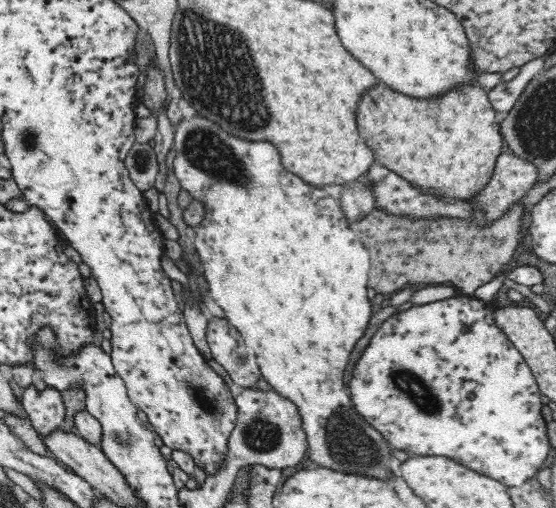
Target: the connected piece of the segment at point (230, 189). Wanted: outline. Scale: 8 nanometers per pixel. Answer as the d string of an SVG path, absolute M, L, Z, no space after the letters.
M199 114L192 119L183 118L176 125L172 149L174 150L174 172L180 186L187 190L193 199L203 204L203 210L205 210L203 219L194 227L194 230L196 231L195 248L202 259L202 270L208 281L208 295L223 308L230 325L241 332L244 342L255 352L265 381L268 381L279 395L290 399L298 407L298 412L302 417L302 428L308 437L309 459L321 467L329 467L329 469L343 471L343 473L363 473L369 477L381 477L381 480L389 481L389 477L395 474L395 471L399 475L399 469L391 465L393 448L373 426L369 425L365 419L361 419L361 415L353 408L349 393L343 386L343 371L347 367L347 361L355 343L363 337L365 327L369 325L373 302L367 298L367 273L371 267L369 250L361 244L357 233L349 228L349 220L341 210L338 199L333 198L323 188L316 188L290 171L285 171L281 167L281 157L277 149L269 141L245 141L245 139L233 137L221 131L219 125L209 123L209 119Z

